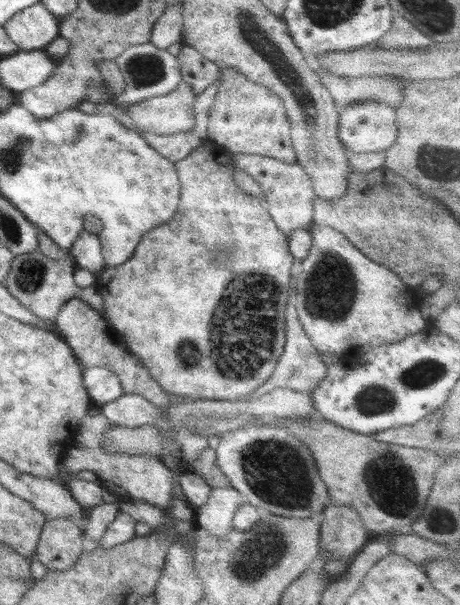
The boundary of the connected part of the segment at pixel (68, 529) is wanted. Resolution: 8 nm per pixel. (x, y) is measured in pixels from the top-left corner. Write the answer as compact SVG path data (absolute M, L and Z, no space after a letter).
M61 518L46 521L39 536L38 547L34 557L39 563L45 564L49 570L63 571L69 569L82 553L94 550L97 544L81 535L73 520Z

